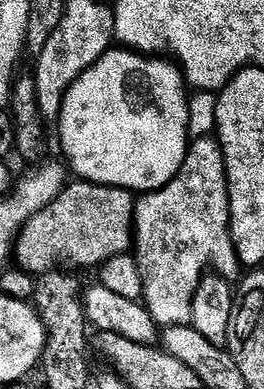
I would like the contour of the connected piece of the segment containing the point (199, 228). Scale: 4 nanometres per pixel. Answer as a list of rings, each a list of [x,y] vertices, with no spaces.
[[[217,138],[198,139],[186,149],[186,160],[176,177],[158,191],[145,192],[134,204],[132,255],[142,278],[141,302],[159,328],[187,326],[191,302],[202,276],[211,271],[227,281],[239,278],[240,264],[230,237],[230,198],[226,189],[226,166]]]

